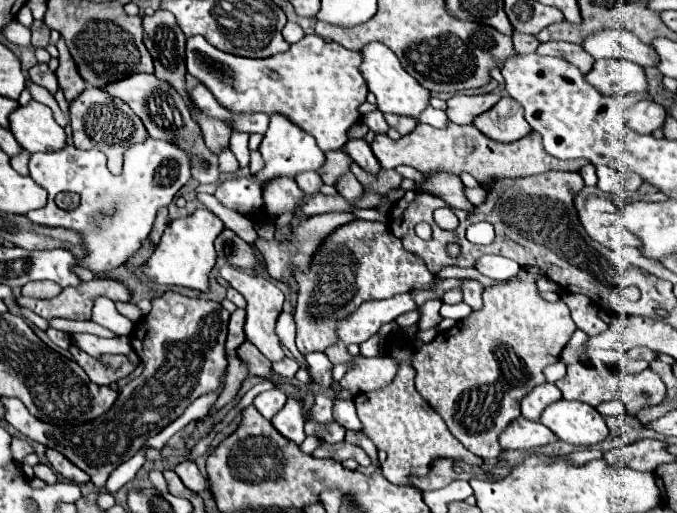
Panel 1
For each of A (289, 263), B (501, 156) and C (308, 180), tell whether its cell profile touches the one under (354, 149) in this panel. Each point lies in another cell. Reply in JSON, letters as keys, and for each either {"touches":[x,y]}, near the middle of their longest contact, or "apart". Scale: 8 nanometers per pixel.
{"A":"apart","B":{"touches":[375,156]},"C":"apart"}

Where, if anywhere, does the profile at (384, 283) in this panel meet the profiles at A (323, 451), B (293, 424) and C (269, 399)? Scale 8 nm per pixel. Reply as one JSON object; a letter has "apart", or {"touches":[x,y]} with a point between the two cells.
{"A":"apart","B":"apart","C":"apart"}

